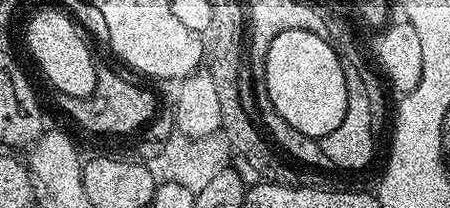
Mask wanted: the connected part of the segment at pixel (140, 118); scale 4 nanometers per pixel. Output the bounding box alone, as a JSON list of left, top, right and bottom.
[59,64,155,134]

